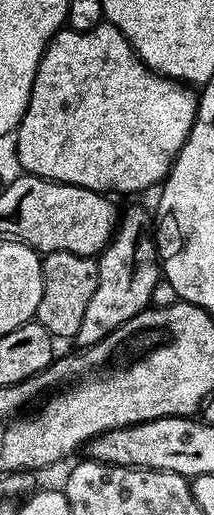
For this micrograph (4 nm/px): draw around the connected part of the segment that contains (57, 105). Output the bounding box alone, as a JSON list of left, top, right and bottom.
[16,22,198,194]

